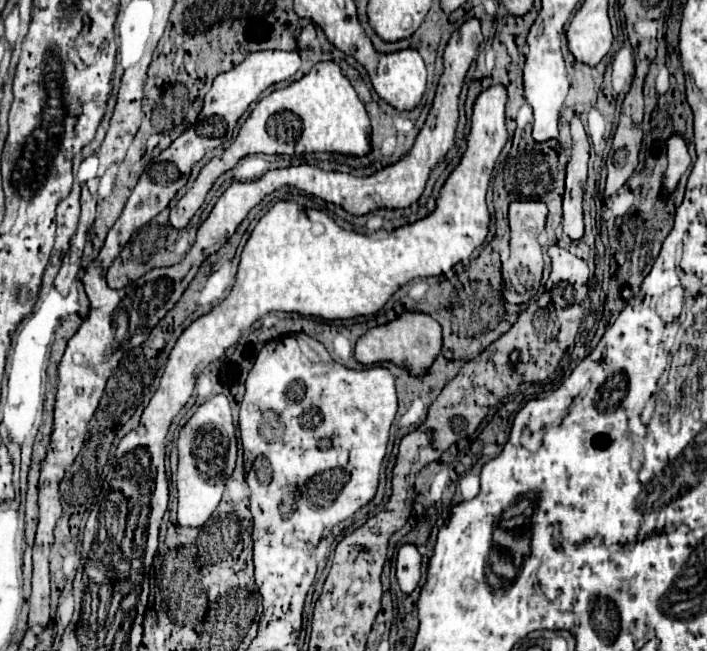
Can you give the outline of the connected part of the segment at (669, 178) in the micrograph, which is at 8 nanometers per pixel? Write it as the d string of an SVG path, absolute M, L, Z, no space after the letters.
M672 133L666 139L666 153L668 153L668 169L664 179L664 193L670 193L678 185L682 173L688 169L690 153L684 139L678 133Z

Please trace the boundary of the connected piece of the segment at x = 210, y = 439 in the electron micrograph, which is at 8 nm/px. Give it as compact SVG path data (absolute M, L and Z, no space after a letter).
M216 395L202 403L178 437L178 523L182 527L202 527L220 503L226 481L236 463L236 435L230 403L224 395Z

